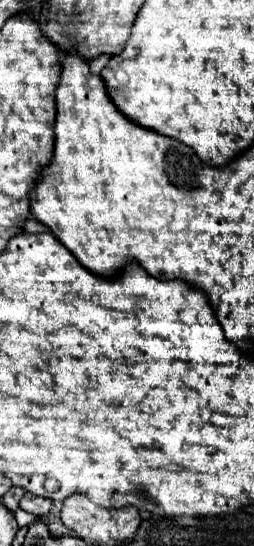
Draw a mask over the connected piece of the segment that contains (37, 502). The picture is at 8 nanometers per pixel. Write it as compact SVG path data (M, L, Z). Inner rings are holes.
M25 494L21 498L21 508L25 512L31 512L31 514L37 514L37 516L47 516L53 508L53 502L49 498L39 498L39 496L33 496L33 494Z

